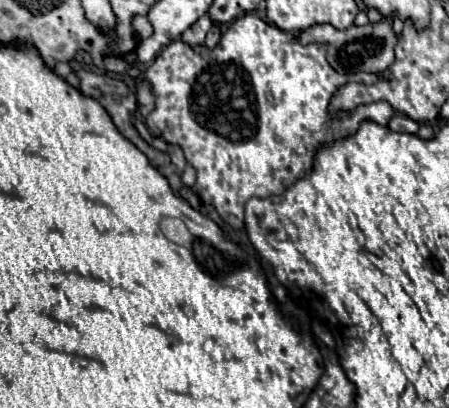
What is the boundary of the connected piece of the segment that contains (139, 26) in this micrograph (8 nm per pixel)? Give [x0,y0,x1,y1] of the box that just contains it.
[133,16,153,40]

